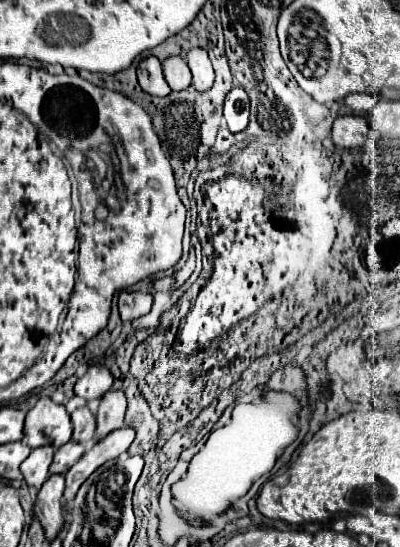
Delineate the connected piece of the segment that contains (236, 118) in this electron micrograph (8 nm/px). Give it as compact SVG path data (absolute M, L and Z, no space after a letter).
M234 87L224 101L224 119L232 133L240 133L248 125L248 95L242 87Z

